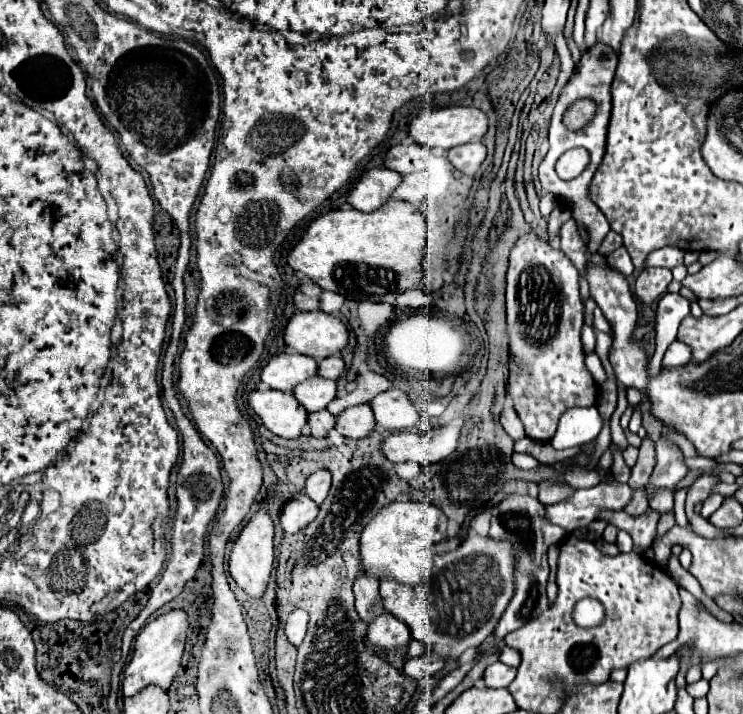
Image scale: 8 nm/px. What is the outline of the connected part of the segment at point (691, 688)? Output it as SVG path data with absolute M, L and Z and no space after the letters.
M700 678L698 682L694 682L694 684L688 684L688 694L690 694L690 696L694 696L694 698L706 696L706 694L708 694L708 680Z

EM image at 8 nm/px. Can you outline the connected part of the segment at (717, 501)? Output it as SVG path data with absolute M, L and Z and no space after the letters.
M710 494L706 500L704 500L704 504L702 504L702 516L704 518L710 518L718 508L720 508L720 504L724 502L724 498L720 496L720 494Z

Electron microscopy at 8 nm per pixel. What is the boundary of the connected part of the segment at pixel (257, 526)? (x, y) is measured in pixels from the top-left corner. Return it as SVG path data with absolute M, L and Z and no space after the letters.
M258 510L240 530L240 536L234 540L232 552L230 552L230 574L236 580L236 584L250 596L260 598L266 590L272 564L274 564L274 522L268 516L268 512Z

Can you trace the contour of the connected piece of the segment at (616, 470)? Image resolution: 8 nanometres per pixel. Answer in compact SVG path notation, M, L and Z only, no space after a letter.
M614 454L614 464L612 464L612 474L614 474L614 480L618 482L628 482L630 478L630 468L624 464L622 460L622 454Z

